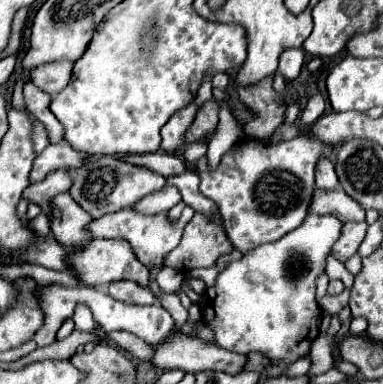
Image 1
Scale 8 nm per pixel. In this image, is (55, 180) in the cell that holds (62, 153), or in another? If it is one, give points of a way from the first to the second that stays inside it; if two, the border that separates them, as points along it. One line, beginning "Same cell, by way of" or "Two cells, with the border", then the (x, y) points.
Two cells, with the border (31, 183), (42, 181), (50, 171), (56, 169), (67, 168), (73, 171)

